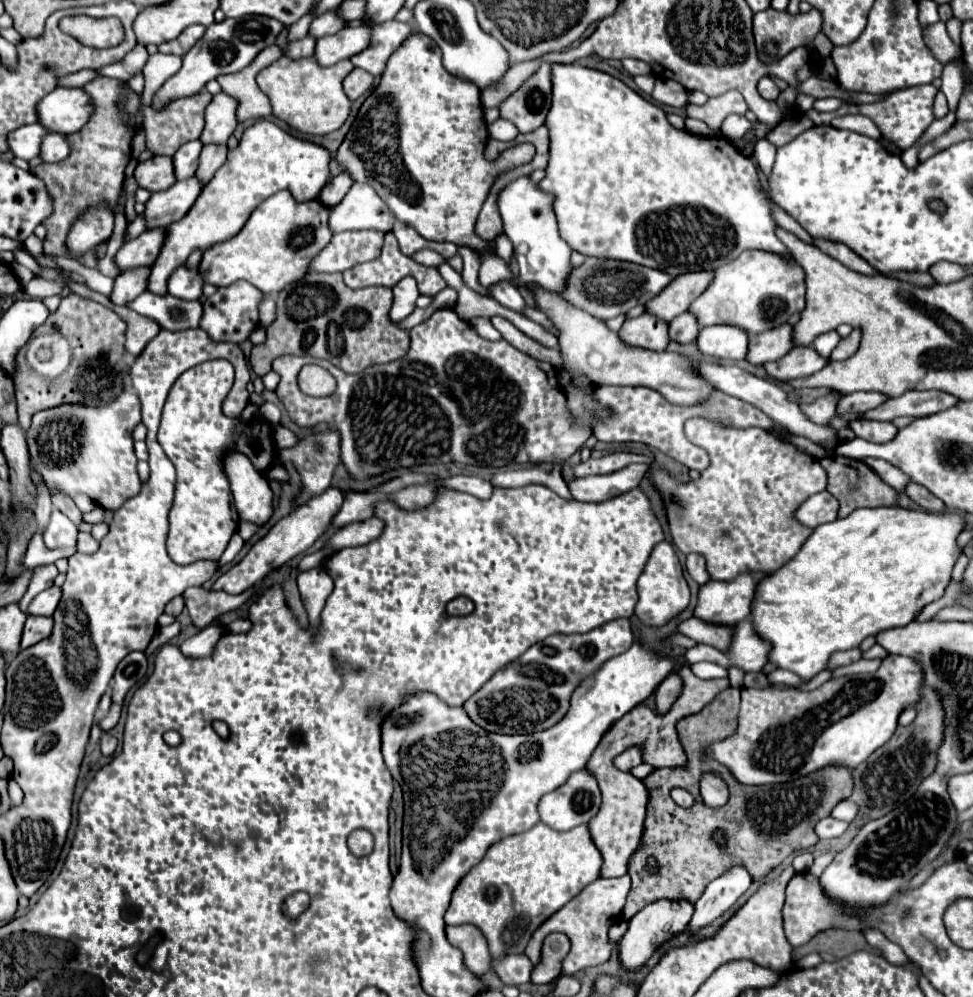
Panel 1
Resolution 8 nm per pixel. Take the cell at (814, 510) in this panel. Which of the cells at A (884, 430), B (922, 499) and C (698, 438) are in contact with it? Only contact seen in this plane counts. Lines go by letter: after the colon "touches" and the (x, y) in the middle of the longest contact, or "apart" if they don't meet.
A: apart
B: apart
C: touches (800, 504)

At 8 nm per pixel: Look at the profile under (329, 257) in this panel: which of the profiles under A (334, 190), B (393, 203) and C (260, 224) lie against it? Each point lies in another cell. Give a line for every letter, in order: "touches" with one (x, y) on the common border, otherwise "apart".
A: apart
B: apart
C: touches (318, 253)

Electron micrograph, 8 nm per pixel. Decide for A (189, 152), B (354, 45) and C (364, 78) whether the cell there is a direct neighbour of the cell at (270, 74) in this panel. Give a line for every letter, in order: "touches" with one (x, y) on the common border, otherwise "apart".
A: apart
B: touches (330, 65)
C: touches (343, 88)

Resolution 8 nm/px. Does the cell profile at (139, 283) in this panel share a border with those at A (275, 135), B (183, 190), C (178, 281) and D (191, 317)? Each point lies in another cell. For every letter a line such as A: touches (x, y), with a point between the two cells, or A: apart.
A: touches (147, 278)
B: apart
C: apart
D: touches (136, 297)

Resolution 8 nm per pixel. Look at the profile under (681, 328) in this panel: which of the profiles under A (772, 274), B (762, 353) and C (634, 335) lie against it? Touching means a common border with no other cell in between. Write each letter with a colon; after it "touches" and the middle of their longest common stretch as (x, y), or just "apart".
A: touches (695, 318)
B: apart
C: touches (668, 335)

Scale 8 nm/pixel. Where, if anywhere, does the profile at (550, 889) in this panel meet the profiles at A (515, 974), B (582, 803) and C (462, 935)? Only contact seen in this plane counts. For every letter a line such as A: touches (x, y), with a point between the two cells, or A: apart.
A: touches (507, 956)
B: touches (561, 830)
C: touches (480, 932)

